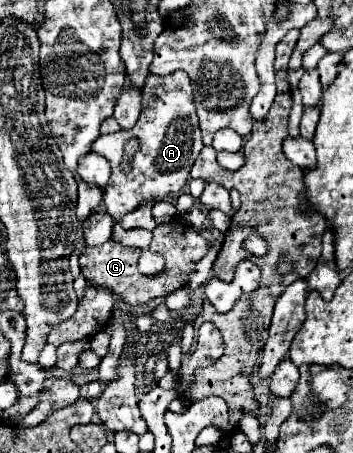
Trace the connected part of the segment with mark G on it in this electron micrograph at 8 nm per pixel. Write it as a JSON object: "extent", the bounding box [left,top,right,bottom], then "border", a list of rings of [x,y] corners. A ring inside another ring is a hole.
{"extent":[79,219,209,305],"border":[[[175,219],[169,225],[157,225],[157,229],[153,231],[151,251],[163,255],[165,263],[167,263],[165,273],[161,273],[159,277],[143,277],[137,269],[137,259],[139,259],[141,251],[135,247],[125,247],[121,243],[115,243],[111,239],[107,243],[91,249],[93,255],[85,255],[85,249],[81,251],[81,259],[79,259],[81,273],[85,275],[85,279],[91,285],[101,285],[105,289],[111,289],[119,301],[123,301],[127,305],[145,305],[153,299],[167,297],[173,291],[185,287],[189,275],[195,269],[195,263],[209,251],[209,243],[203,241],[201,233],[195,231],[191,225],[183,223],[181,219]]]}

